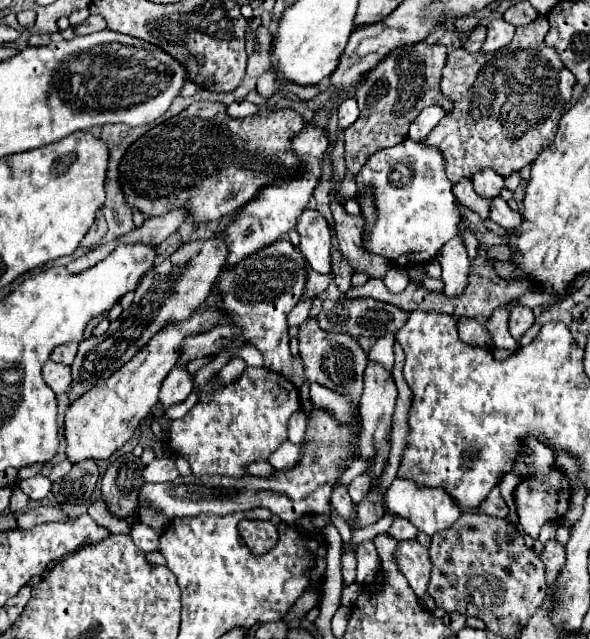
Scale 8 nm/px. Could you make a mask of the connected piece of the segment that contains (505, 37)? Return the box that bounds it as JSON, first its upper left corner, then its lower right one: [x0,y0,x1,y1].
[484,18,516,52]

